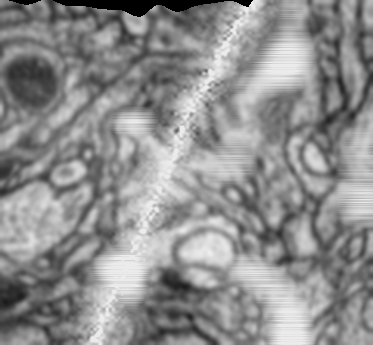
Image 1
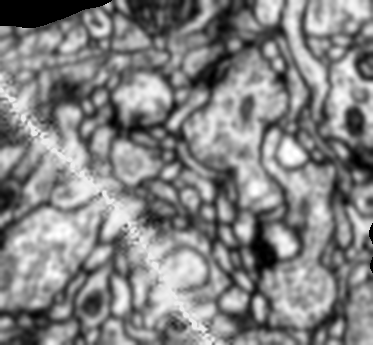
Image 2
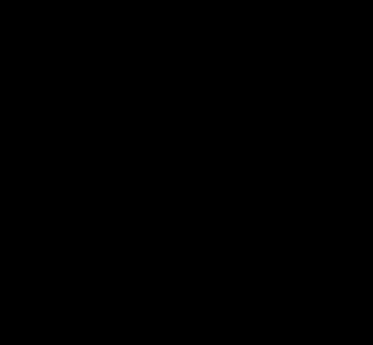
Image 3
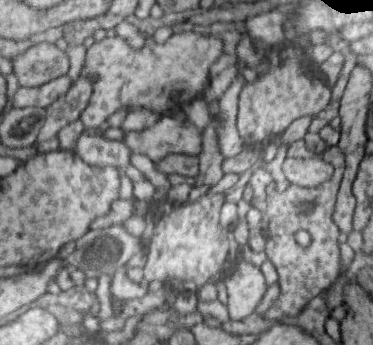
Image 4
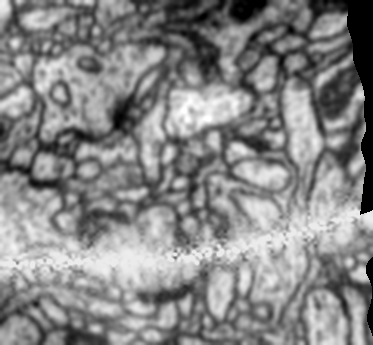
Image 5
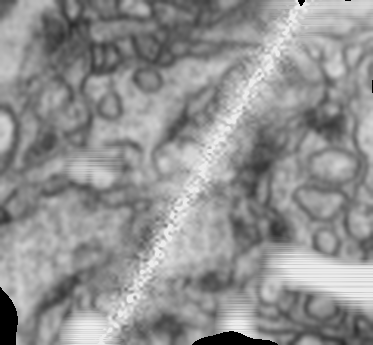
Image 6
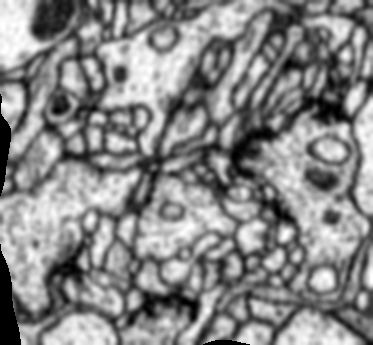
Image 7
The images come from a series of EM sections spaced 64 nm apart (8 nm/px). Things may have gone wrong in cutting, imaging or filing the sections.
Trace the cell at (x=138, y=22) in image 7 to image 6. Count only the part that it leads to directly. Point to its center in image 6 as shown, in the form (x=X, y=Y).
(x=126, y=47)

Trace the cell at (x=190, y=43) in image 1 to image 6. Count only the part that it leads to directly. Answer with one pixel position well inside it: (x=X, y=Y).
(x=169, y=16)

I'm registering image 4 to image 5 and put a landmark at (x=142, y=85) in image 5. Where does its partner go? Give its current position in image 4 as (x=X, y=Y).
(x=207, y=77)

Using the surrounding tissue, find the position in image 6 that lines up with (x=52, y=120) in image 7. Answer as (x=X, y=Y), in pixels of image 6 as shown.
(x=42, y=154)

